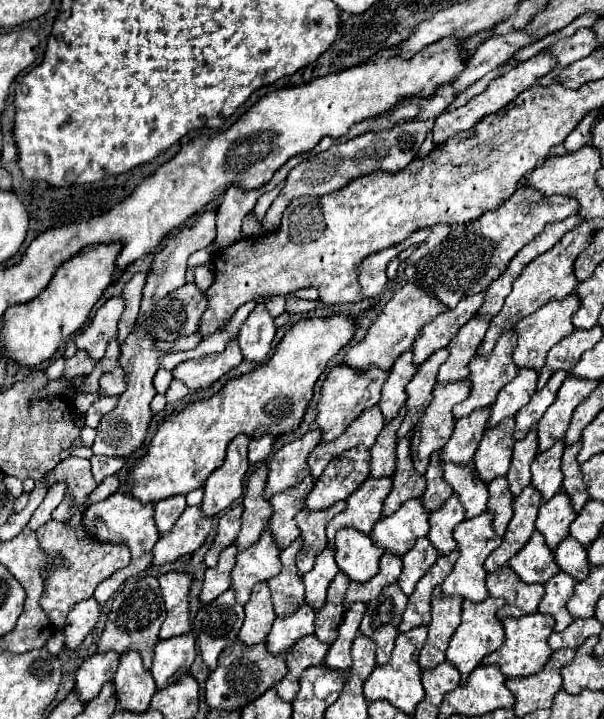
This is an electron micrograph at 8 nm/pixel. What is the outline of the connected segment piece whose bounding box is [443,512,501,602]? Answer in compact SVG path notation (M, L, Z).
M483 512L481 516L475 516L475 518L469 518L469 520L463 520L457 528L455 528L455 542L459 544L459 552L461 556L457 558L455 566L453 566L453 572L445 578L443 582L443 594L447 596L461 596L461 598L469 598L469 600L485 600L489 596L489 590L485 586L485 568L483 568L483 562L485 558L501 546L501 536L495 534L493 526L493 514L491 512Z

